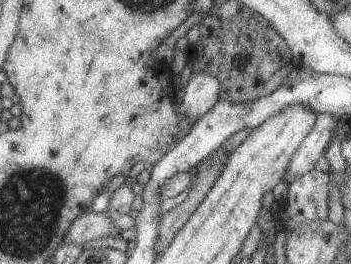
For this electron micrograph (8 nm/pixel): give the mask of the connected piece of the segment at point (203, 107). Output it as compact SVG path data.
M203 70L193 72L183 87L185 115L195 123L221 99L220 86L220 81L213 74Z

